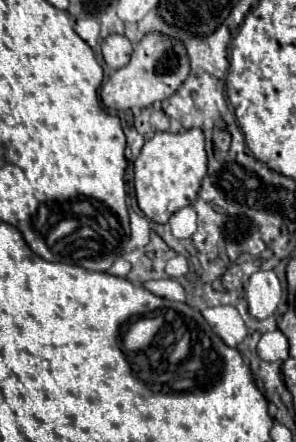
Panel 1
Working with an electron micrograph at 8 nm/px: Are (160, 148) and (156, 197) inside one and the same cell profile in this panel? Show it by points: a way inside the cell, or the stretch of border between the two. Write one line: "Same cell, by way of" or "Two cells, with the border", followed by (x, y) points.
Same cell, by way of (166, 181)

